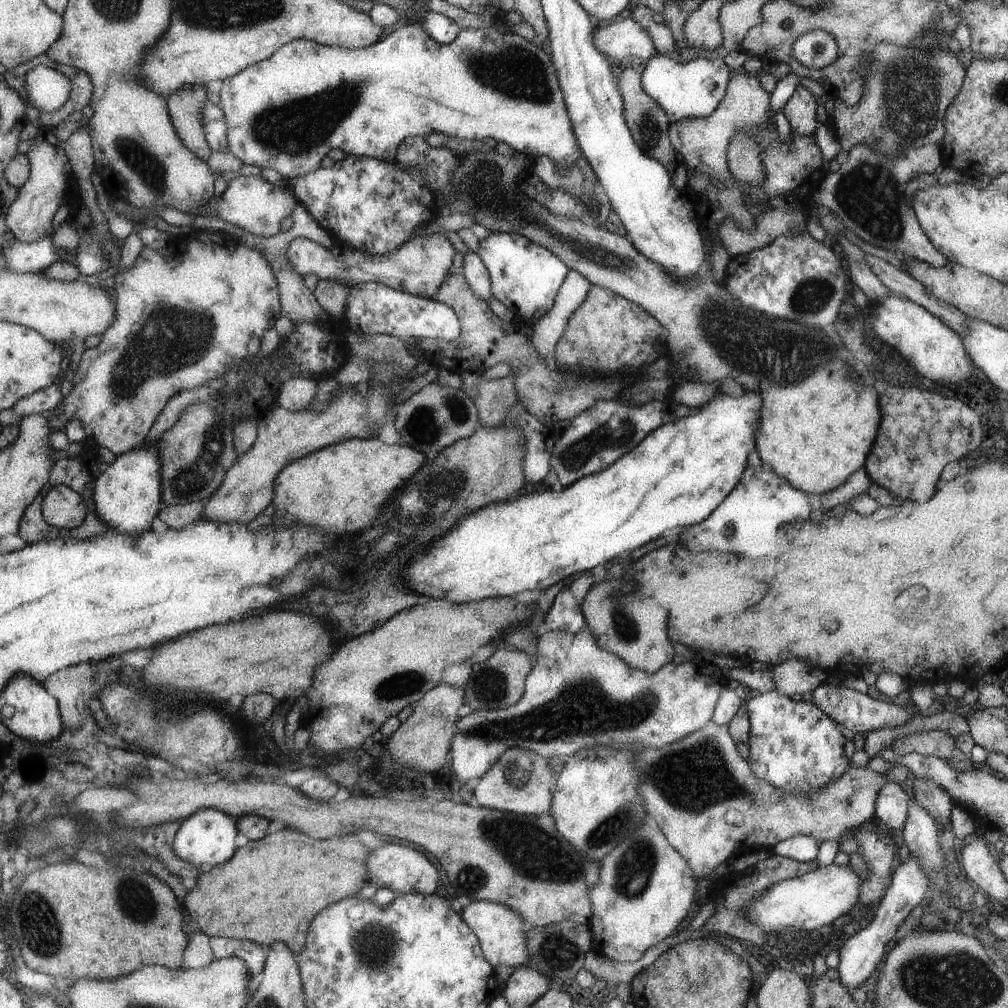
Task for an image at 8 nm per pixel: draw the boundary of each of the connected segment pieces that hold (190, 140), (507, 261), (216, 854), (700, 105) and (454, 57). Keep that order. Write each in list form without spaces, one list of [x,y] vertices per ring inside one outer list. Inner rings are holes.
[[[185,83],[179,90],[169,94],[167,99],[172,121],[181,140],[201,160],[207,160],[212,150],[207,144],[200,120],[200,112],[208,101],[204,85]]]
[[[490,232],[486,238],[478,240],[476,253],[489,273],[490,294],[505,308],[508,308],[512,316],[527,320],[529,324],[537,322],[551,308],[557,289],[561,286],[568,271],[564,262],[559,260],[559,257],[556,257],[550,250],[515,233]]]
[[[199,808],[195,811],[179,829],[177,833],[174,849],[175,852],[187,862],[200,868],[210,868],[226,862],[236,851],[235,822],[229,818],[222,810],[216,808]]]
[[[655,54],[643,64],[641,85],[646,95],[662,105],[670,122],[674,123],[681,119],[698,119],[699,117],[709,116],[721,102],[723,95],[726,94],[731,73],[730,68],[723,62],[721,57],[717,57],[713,60],[697,57],[682,64],[674,62],[672,59],[669,59],[667,55]]]
[[[495,22],[484,29],[460,29],[457,36],[447,44],[440,45],[431,40],[421,25],[415,23],[400,23],[373,44],[360,49],[344,49],[317,44],[304,38],[290,40],[273,55],[265,60],[244,68],[229,79],[222,80],[220,89],[219,107],[223,111],[226,122],[226,141],[228,152],[236,156],[242,163],[251,164],[258,168],[271,168],[288,179],[299,178],[319,167],[319,162],[331,148],[339,148],[346,155],[371,157],[377,160],[392,163],[395,161],[398,144],[407,137],[421,135],[425,138],[430,132],[443,133],[450,137],[479,142],[481,138],[493,138],[496,142],[505,142],[515,154],[527,156],[546,156],[555,161],[558,173],[566,173],[573,163],[581,157],[578,140],[574,135],[571,120],[567,116],[567,108],[563,100],[563,92],[558,84],[556,68],[552,64],[551,56],[545,54],[535,41],[527,41],[515,36],[510,28],[503,28],[501,22]]]

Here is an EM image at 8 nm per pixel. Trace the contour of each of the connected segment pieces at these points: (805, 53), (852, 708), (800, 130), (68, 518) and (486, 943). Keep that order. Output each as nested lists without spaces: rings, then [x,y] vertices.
[[[819,29],[800,34],[791,44],[795,59],[801,65],[812,69],[823,69],[833,64],[837,49],[836,39]]]
[[[820,684],[812,690],[812,703],[817,708],[827,713],[837,724],[848,728],[853,733],[878,729],[879,727],[896,727],[906,723],[913,716],[909,706],[895,705],[892,702],[873,699],[866,694],[859,693],[853,689],[835,686],[831,684]]]
[[[798,85],[782,106],[782,111],[790,124],[791,131],[796,135],[810,135],[817,127],[815,99],[809,90]]]
[[[67,485],[52,488],[43,503],[47,522],[54,527],[79,528],[88,517],[88,504],[75,489]]]
[[[493,901],[470,902],[459,916],[466,921],[467,926],[478,937],[482,952],[492,965],[504,964],[505,966],[519,967],[527,964],[529,953],[526,947],[525,931],[527,930],[522,917],[503,903]]]

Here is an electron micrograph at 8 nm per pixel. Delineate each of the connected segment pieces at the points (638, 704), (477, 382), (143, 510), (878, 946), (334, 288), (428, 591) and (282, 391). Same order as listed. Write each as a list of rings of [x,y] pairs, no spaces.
[[[585,624],[581,630],[576,633],[570,633],[564,630],[547,631],[542,635],[537,636],[537,656],[533,658],[533,666],[530,674],[526,676],[525,680],[525,694],[521,696],[517,703],[511,706],[495,709],[495,710],[476,710],[469,715],[461,717],[457,723],[457,731],[455,731],[454,739],[451,741],[451,766],[456,778],[463,782],[467,782],[469,778],[479,778],[485,774],[486,770],[498,759],[498,756],[511,747],[519,747],[522,749],[535,752],[536,755],[549,759],[555,756],[571,756],[574,752],[582,748],[589,747],[620,747],[621,745],[628,745],[637,743],[643,748],[660,749],[667,747],[676,740],[682,739],[684,736],[690,735],[693,731],[698,731],[705,724],[710,722],[711,714],[717,696],[725,687],[726,681],[723,677],[719,667],[701,664],[697,662],[697,666],[691,661],[684,661],[680,664],[675,664],[673,661],[664,664],[658,671],[648,673],[641,669],[632,669],[626,661],[621,660],[616,654],[609,652],[607,649],[599,648],[597,638],[590,628]]]
[[[516,370],[507,376],[489,380],[479,374],[461,374],[463,382],[460,389],[474,402],[479,425],[491,428],[503,422],[510,406],[516,402],[515,373]]]
[[[157,442],[134,448],[110,460],[97,479],[95,502],[100,517],[110,528],[140,533],[151,528],[151,522],[164,508],[162,487],[162,457]]]
[[[911,854],[894,870],[890,884],[887,886],[881,902],[874,910],[873,918],[865,928],[844,940],[843,945],[838,950],[838,965],[835,969],[838,972],[841,984],[846,986],[849,991],[853,991],[860,984],[864,984],[865,980],[873,974],[883,952],[885,952],[885,945],[893,938],[899,924],[917,904],[920,904],[922,898],[929,894],[930,886],[927,875],[919,866],[918,860]]]
[[[319,279],[312,293],[317,304],[331,317],[340,321],[344,316],[344,308],[346,307],[346,298],[349,291],[349,286],[343,283],[329,279]]]
[[[717,392],[702,407],[693,409],[691,416],[662,424],[609,467],[575,479],[560,492],[539,490],[468,512],[443,540],[439,540],[439,544],[433,544],[433,548],[423,552],[423,558],[414,556],[403,578],[418,594],[451,602],[511,596],[525,588],[546,589],[549,584],[571,576],[571,572],[585,572],[595,564],[611,560],[611,556],[617,556],[619,552],[647,544],[665,528],[697,524],[730,494],[746,470],[747,454],[754,447],[761,423],[757,412],[761,412],[761,398],[755,392],[744,392],[739,398]]]
[[[291,377],[278,388],[276,406],[288,411],[307,408],[317,391],[317,381],[306,377]]]

